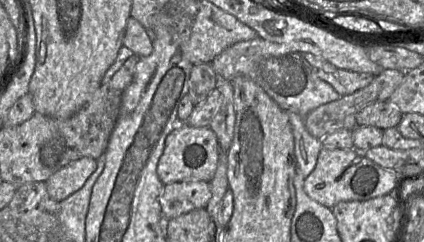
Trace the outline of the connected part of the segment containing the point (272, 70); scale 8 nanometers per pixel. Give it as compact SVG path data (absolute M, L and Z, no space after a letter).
M261 37L231 45L216 56L211 65L220 79L232 80L236 76L246 76L254 80L288 113L295 140L297 168L304 177L308 176L315 168L323 146L321 139L314 137L306 129L305 118L320 105L339 99L340 94L317 76L317 68L311 66L302 53Z

